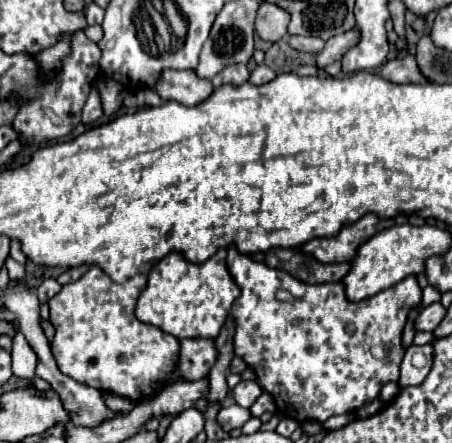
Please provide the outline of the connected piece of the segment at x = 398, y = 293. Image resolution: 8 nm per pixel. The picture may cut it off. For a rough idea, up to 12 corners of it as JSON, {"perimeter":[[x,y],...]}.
{"perimeter":[[227,249],[235,355],[323,423],[399,381],[415,275],[355,303]]}

